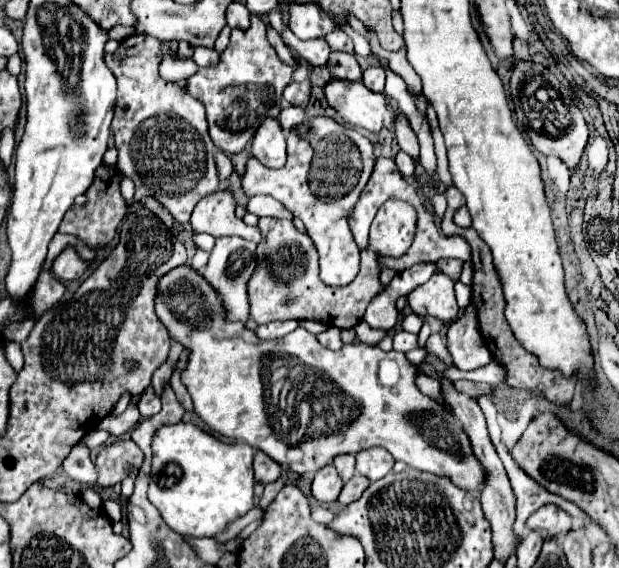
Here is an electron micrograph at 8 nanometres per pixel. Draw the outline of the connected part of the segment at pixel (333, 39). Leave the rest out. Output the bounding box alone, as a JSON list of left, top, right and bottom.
[326,30,354,54]

